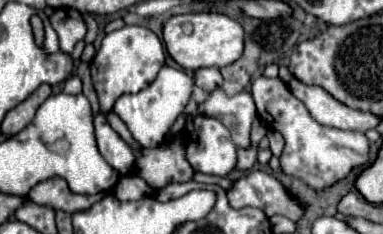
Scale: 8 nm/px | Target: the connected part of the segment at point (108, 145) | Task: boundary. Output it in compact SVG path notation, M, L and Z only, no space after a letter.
M102 114L94 116L94 134L98 142L98 150L104 156L104 160L118 170L122 176L134 172L134 152L132 148L110 128L106 118Z

